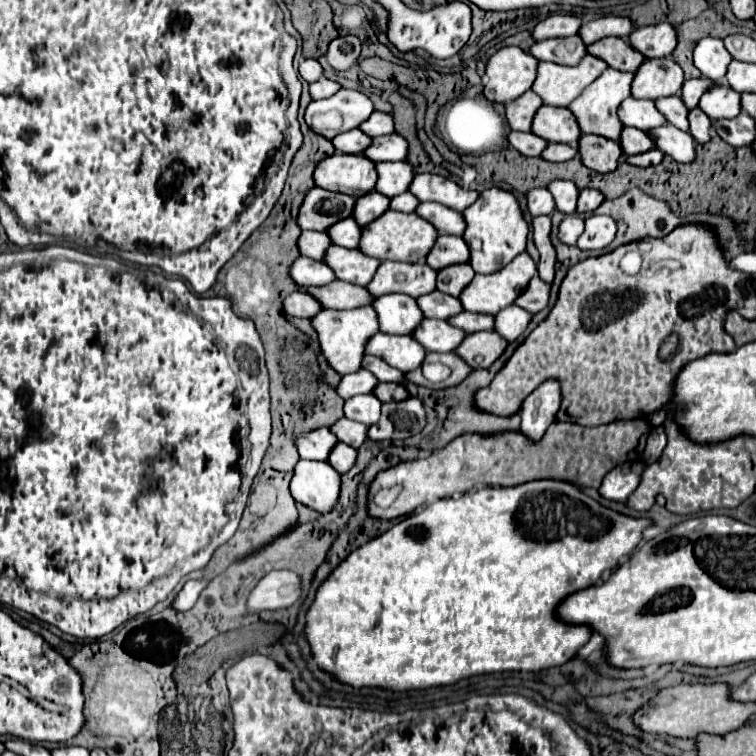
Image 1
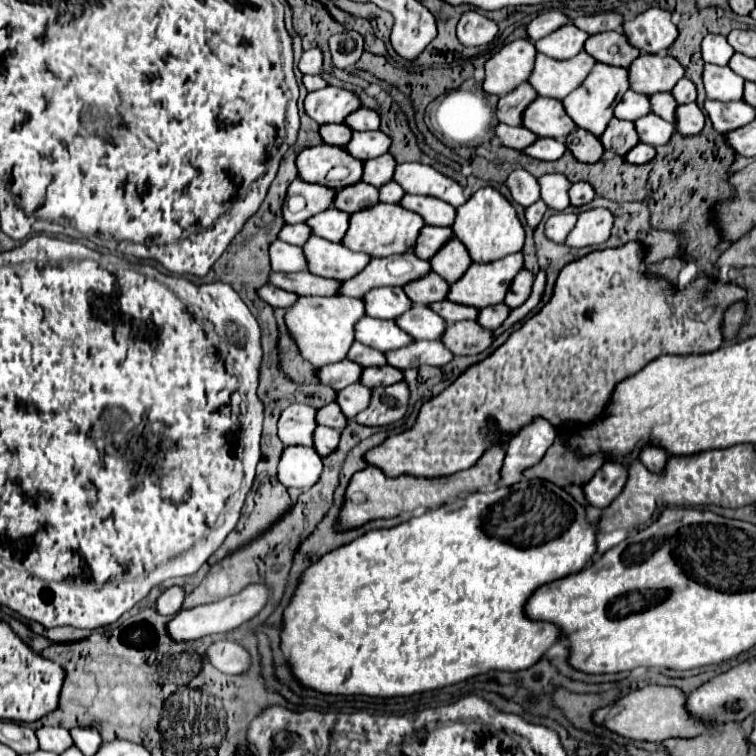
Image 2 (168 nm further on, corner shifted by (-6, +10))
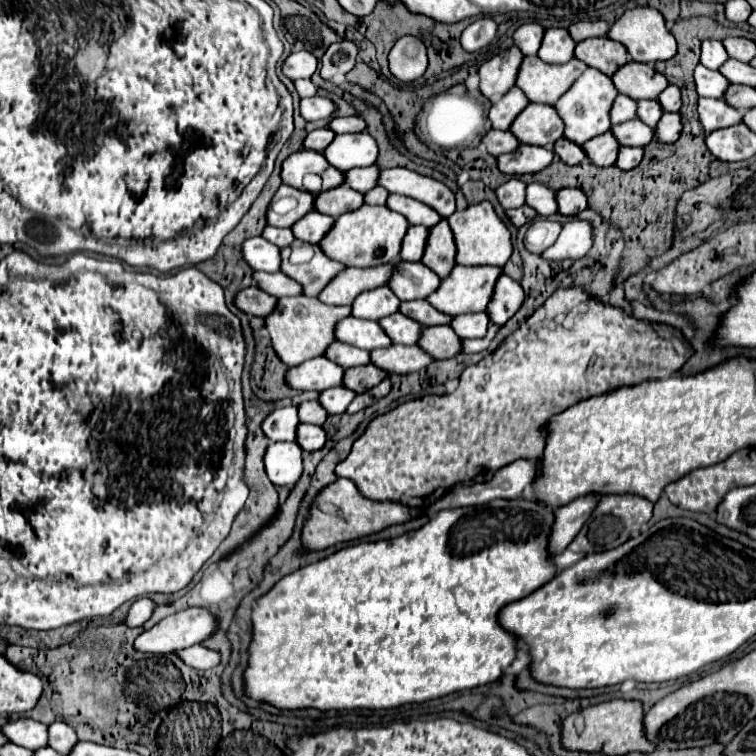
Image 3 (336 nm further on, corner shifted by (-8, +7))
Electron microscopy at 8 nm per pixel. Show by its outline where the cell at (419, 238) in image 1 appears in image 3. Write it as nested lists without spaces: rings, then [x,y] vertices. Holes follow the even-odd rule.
[[[363,205],[357,211],[349,211],[337,217],[333,229],[323,237],[319,245],[323,251],[327,251],[325,255],[335,261],[347,263],[347,267],[377,267],[399,257],[407,227],[407,219],[403,219],[403,215],[391,211],[389,207]]]

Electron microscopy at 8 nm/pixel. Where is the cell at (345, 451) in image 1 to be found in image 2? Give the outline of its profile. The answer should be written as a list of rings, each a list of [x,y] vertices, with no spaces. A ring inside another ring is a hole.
[[[317,426],[313,432],[313,448],[317,450],[319,456],[327,456],[329,452],[333,452],[333,448],[337,448],[339,436],[341,436],[339,430]]]

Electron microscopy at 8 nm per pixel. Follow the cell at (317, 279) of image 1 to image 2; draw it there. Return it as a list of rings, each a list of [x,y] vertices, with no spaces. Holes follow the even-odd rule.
[[[273,240],[273,244],[269,244],[269,258],[271,258],[271,270],[275,272],[305,270],[305,258],[301,256],[299,246],[291,246],[281,240]]]

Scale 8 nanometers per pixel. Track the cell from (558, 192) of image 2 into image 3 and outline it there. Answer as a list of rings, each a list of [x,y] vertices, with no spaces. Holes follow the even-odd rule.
[[[539,183],[527,185],[527,205],[535,207],[537,213],[543,217],[557,213],[557,209],[559,209],[555,205],[555,191],[549,189],[547,185],[539,185]]]

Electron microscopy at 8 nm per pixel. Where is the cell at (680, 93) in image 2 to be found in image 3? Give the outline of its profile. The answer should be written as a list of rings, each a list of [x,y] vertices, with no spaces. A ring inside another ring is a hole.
[[[669,85],[669,87],[657,97],[657,101],[661,103],[663,111],[679,111],[679,109],[683,107],[681,91],[679,91],[679,87],[675,87],[675,85]]]

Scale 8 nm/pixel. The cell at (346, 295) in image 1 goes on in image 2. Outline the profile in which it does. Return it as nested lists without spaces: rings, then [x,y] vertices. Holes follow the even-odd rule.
[[[271,272],[269,284],[293,292],[297,296],[333,296],[337,294],[337,288],[341,282],[337,280],[325,280],[321,276],[313,276],[311,272],[295,272],[295,274],[283,274],[283,272]]]

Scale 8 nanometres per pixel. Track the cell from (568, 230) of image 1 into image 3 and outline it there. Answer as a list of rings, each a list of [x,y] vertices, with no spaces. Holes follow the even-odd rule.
[[[549,219],[531,223],[531,227],[525,235],[525,247],[533,253],[543,253],[547,247],[551,247],[555,243],[555,239],[559,237],[561,227],[563,227],[561,223],[549,221]]]

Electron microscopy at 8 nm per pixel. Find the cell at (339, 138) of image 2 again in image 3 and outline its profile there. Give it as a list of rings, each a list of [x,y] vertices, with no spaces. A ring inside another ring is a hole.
[[[329,127],[323,129],[315,129],[305,137],[305,147],[313,149],[313,151],[323,151],[323,147],[327,147],[331,143],[331,139],[335,139],[335,133]]]

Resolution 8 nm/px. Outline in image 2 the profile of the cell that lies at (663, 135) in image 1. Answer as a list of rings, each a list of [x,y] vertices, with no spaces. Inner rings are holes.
[[[647,114],[639,120],[635,120],[633,124],[639,134],[639,140],[645,144],[651,144],[651,146],[667,144],[667,140],[671,140],[671,134],[675,134],[675,128],[671,122],[665,122],[653,114]]]

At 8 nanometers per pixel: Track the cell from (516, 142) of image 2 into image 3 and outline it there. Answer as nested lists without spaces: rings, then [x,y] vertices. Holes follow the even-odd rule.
[[[495,129],[487,131],[487,135],[483,137],[483,143],[493,157],[499,157],[503,153],[511,153],[511,151],[515,151],[515,147],[521,145],[519,139],[511,131],[495,131]]]

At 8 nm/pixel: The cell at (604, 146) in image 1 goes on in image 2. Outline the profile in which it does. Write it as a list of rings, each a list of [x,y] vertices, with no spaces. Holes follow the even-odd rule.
[[[581,128],[573,130],[567,138],[565,138],[565,146],[567,150],[573,152],[573,156],[579,160],[579,162],[585,162],[585,164],[593,164],[601,158],[603,154],[603,148],[601,148],[601,142],[597,136],[593,136],[591,132],[585,132]]]

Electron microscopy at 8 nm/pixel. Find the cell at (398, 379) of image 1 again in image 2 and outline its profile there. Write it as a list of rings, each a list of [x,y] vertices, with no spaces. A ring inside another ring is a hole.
[[[353,342],[353,346],[347,352],[347,360],[353,360],[363,368],[367,368],[367,366],[383,366],[385,364],[383,352],[379,352],[375,348],[369,348],[365,344],[359,344],[359,342]]]

